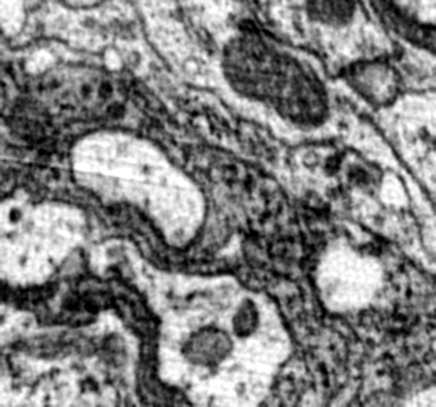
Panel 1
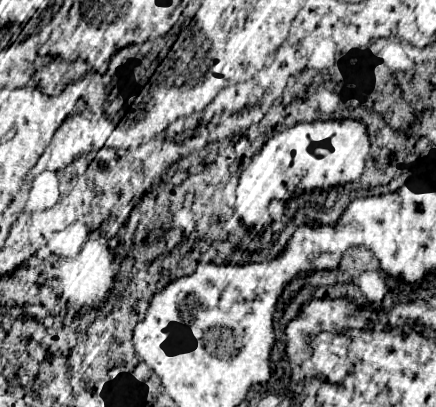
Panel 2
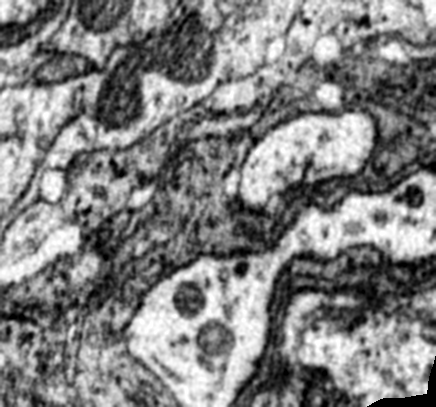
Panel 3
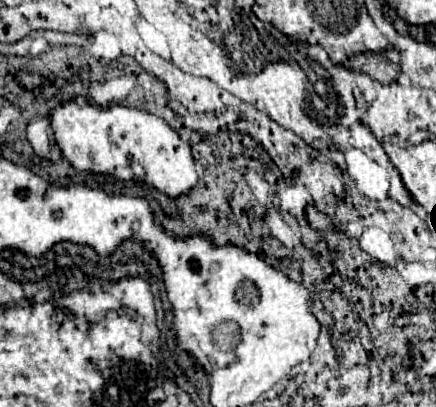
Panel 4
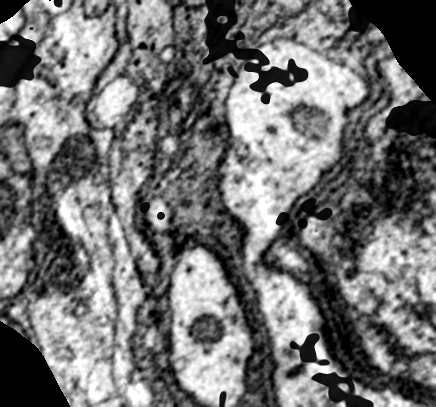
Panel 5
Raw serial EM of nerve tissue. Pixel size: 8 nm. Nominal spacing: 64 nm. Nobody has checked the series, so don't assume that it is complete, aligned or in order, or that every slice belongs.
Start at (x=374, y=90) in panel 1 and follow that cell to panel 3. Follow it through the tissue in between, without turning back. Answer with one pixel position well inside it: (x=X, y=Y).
(x=60, y=67)

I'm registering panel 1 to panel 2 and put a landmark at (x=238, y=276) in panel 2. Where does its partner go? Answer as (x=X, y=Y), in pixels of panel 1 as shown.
(x=197, y=276)

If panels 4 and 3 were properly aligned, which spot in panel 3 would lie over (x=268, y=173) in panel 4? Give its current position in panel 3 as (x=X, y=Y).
(x=167, y=173)

